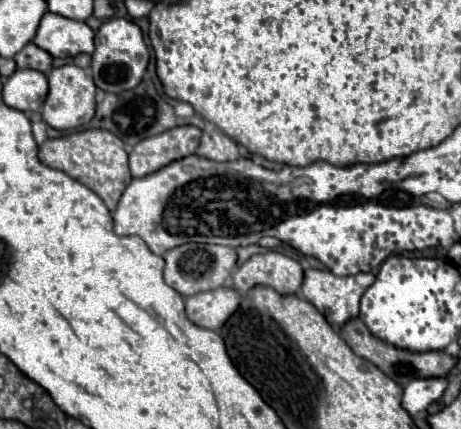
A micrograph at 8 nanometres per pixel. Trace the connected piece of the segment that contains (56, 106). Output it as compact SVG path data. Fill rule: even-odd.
M75 64L59 66L59 68L53 68L49 72L47 80L49 80L49 94L47 94L47 100L43 102L41 116L51 128L71 130L71 128L87 124L93 118L93 114L95 114L95 90L97 88L93 84L93 78L83 68L79 68Z

